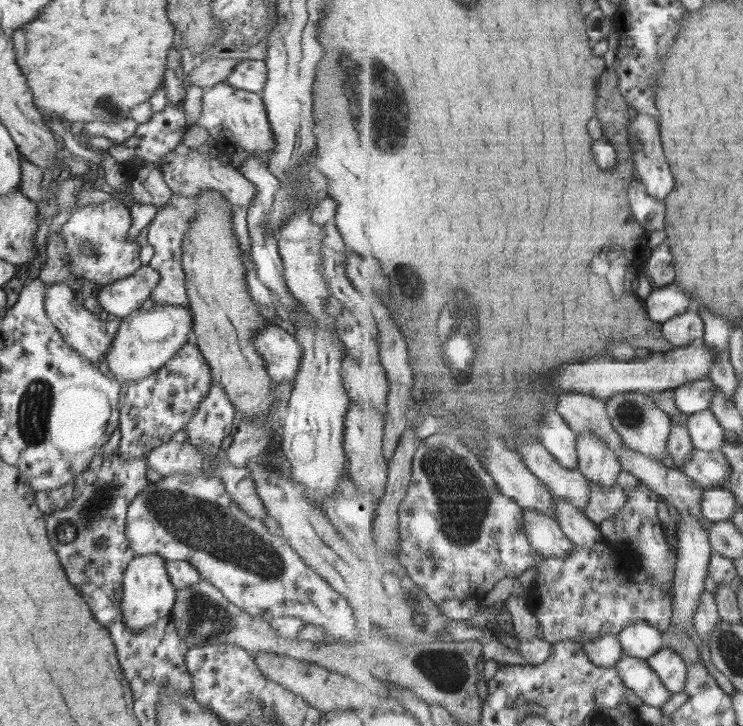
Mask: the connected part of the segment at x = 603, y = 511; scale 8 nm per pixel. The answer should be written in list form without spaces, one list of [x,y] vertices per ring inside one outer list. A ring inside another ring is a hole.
[[[592,481],[591,488],[593,490],[592,501],[590,501],[587,513],[598,524],[604,522],[606,518],[618,516],[620,511],[624,511],[624,507],[630,499],[622,484],[607,488],[598,482]]]

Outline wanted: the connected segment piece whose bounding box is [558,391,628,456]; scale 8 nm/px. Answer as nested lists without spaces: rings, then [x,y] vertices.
[[[570,391],[562,395],[558,408],[574,430],[579,433],[582,431],[600,433],[608,441],[608,445],[618,452],[618,456],[622,456],[624,447],[628,447],[624,436],[618,432],[614,424],[606,399]]]

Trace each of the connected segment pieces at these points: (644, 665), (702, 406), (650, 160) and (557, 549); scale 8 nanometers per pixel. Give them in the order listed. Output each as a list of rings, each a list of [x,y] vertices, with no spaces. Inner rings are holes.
[[[626,655],[617,666],[629,688],[632,688],[647,704],[663,707],[674,692],[662,681],[656,668],[648,659]]]
[[[711,377],[690,381],[674,390],[676,392],[676,404],[680,410],[692,415],[712,409],[718,387],[720,384]]]
[[[639,113],[636,121],[630,125],[630,132],[632,132],[631,145],[635,153],[634,162],[638,164],[640,175],[648,184],[650,194],[664,201],[664,198],[668,198],[676,188],[676,174],[674,174],[674,170],[670,166],[670,160],[666,156],[660,122],[650,113]]]
[[[525,508],[528,534],[532,544],[546,556],[568,557],[576,551],[576,543],[568,536],[562,523],[542,511]]]

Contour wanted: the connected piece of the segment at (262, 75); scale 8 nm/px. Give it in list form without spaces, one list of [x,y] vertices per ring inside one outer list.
[[[243,59],[232,68],[227,82],[234,88],[262,94],[266,79],[265,60]]]

